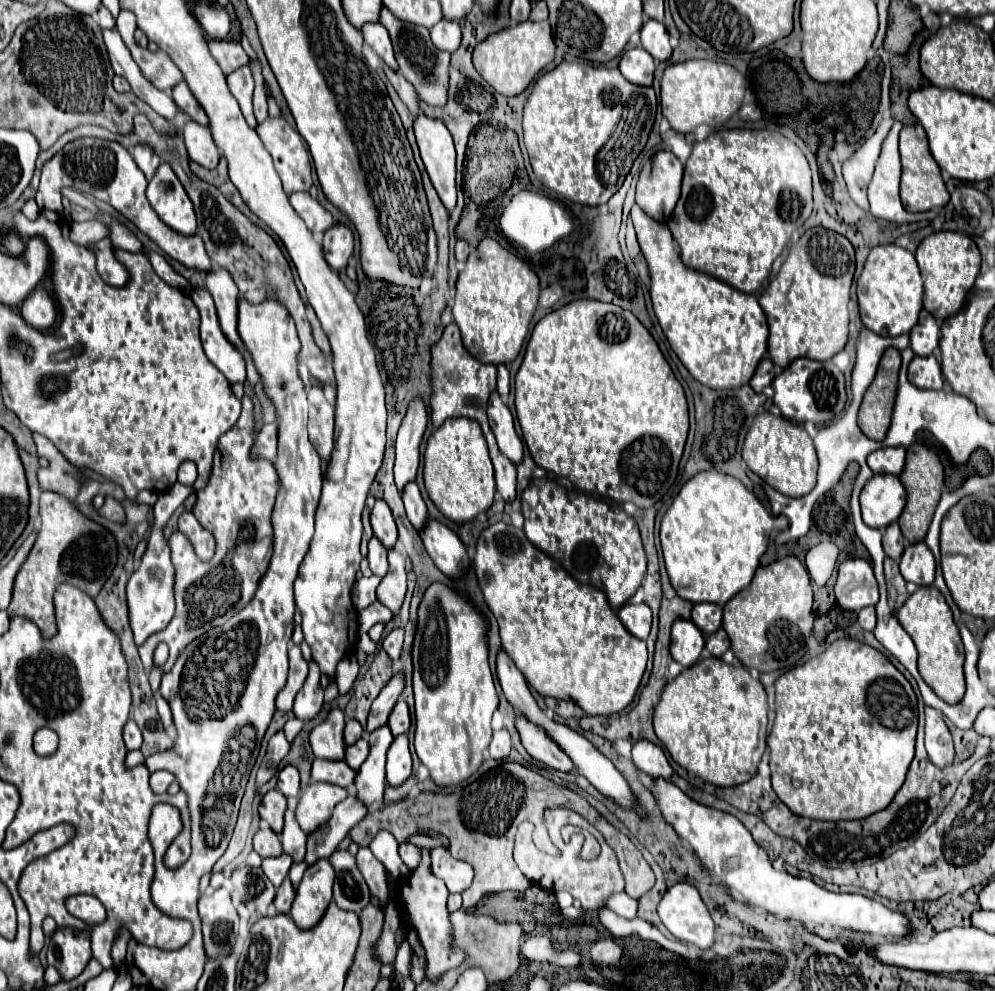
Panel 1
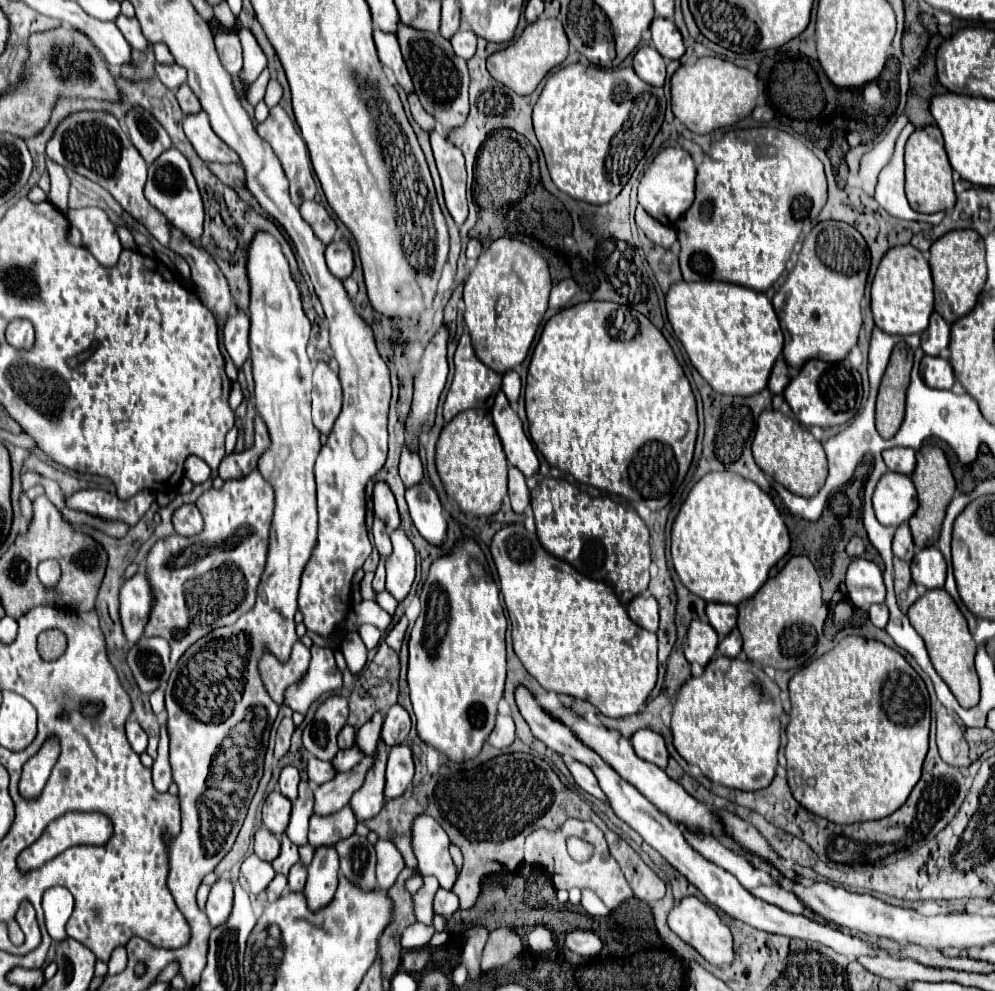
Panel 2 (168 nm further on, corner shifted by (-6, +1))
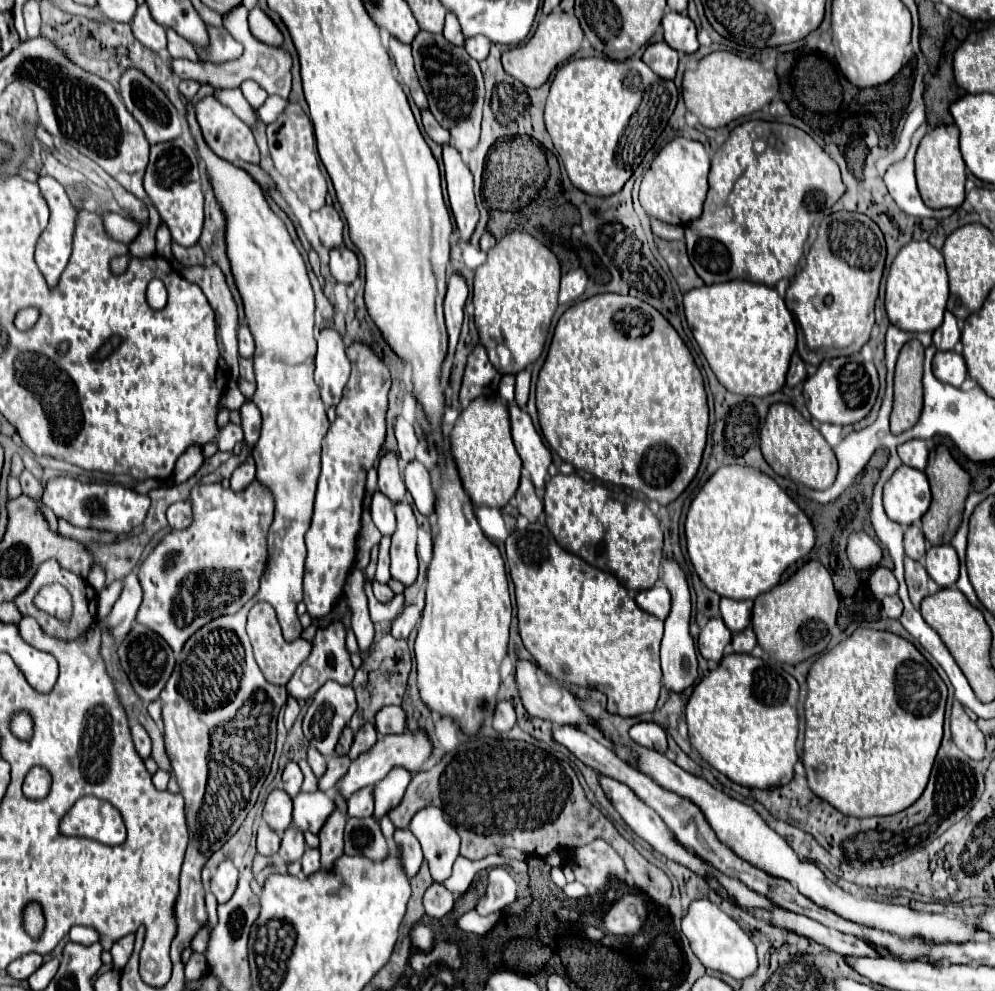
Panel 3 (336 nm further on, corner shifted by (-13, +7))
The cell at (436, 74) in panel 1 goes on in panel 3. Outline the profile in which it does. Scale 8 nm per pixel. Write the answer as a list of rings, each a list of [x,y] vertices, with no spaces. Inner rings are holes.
[[[428,31],[418,33],[416,41],[412,43],[412,55],[422,89],[428,95],[430,113],[444,129],[450,131],[452,145],[462,155],[468,155],[480,141],[480,121],[484,105],[484,81],[478,61],[468,57],[464,47],[456,47],[442,35],[434,35]]]

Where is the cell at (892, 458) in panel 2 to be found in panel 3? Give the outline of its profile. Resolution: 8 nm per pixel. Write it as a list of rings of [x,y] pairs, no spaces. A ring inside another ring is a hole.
[[[910,439],[898,447],[898,455],[908,467],[924,469],[928,463],[928,447],[922,439]]]

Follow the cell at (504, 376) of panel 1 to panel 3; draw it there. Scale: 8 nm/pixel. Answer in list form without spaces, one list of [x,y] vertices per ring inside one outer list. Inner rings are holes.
[[[524,369],[516,375],[516,403],[520,409],[526,409],[528,395],[530,395],[530,371]]]

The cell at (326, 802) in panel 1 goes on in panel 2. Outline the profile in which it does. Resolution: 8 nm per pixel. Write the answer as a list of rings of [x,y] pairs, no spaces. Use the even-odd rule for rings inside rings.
[[[365,757],[363,763],[353,767],[353,771],[337,773],[331,781],[317,785],[313,789],[313,795],[315,795],[313,813],[325,817],[325,815],[331,815],[343,809],[349,803],[351,795],[363,785],[365,773],[371,767],[371,763],[373,763],[373,757]]]

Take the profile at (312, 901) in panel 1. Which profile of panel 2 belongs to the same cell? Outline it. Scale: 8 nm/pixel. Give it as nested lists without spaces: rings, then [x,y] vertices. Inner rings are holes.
[[[319,847],[307,869],[303,895],[309,911],[319,911],[331,903],[339,883],[339,859],[335,847]]]

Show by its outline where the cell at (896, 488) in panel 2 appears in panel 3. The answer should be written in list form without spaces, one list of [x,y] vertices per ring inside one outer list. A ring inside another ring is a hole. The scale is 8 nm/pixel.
[[[902,465],[884,485],[886,515],[908,527],[918,523],[930,507],[930,485],[924,471]]]

